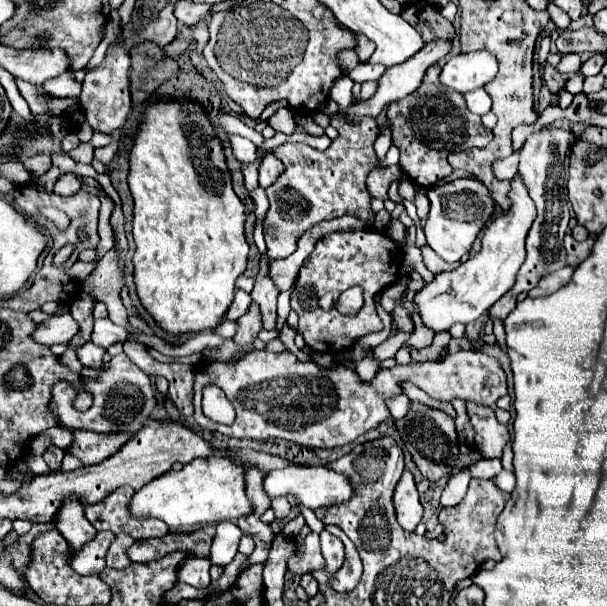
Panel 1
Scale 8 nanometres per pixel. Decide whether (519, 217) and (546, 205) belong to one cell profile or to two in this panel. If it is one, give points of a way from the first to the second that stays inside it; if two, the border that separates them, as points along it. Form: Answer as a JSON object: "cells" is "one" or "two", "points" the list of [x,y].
{"cells":"two","points":[[526,256],[526,238],[529,234],[529,229],[531,229],[536,219],[536,207],[535,202],[529,195],[526,182],[523,181],[520,174]]}

